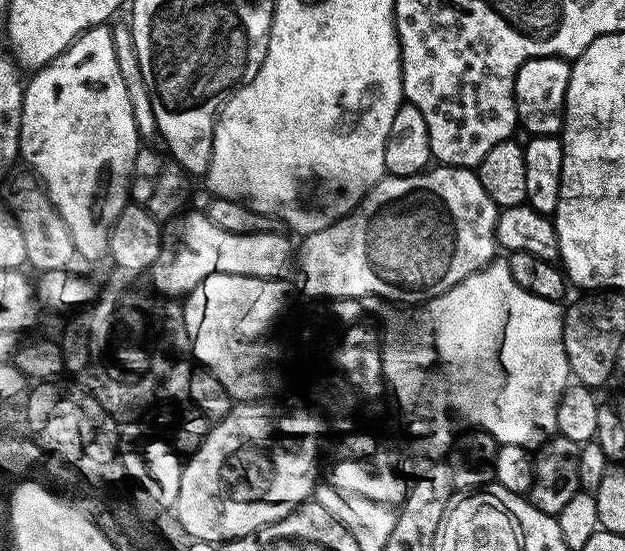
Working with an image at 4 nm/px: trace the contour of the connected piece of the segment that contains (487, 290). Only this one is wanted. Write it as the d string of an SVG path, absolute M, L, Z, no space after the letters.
M492 261L480 271L472 271L453 289L441 293L435 299L429 299L418 308L419 311L414 315L414 310L400 309L392 305L388 300L369 295L365 300L365 307L372 316L379 315L383 322L381 326L381 350L383 353L383 382L386 390L395 394L395 403L399 406L399 411L403 414L403 419L407 422L407 427L411 430L413 438L419 442L419 447L431 457L443 457L451 450L453 434L451 435L451 411L459 415L459 419L471 429L482 429L496 439L499 444L508 443L509 445L521 445L528 449L538 448L556 434L557 425L557 401L561 393L565 390L571 379L571 370L565 357L565 345L563 344L563 313L564 308L553 301L545 301L545 297L533 297L517 281L513 281L513 273L509 273L509 265L505 261Z

